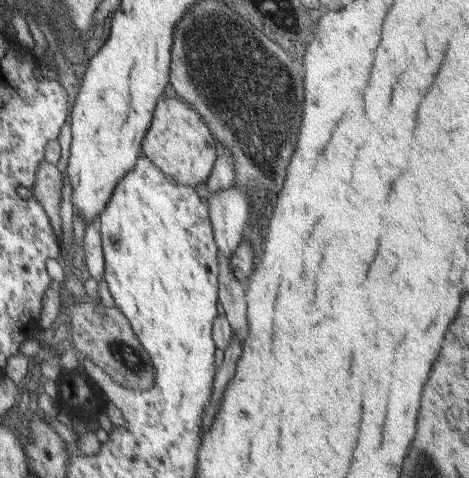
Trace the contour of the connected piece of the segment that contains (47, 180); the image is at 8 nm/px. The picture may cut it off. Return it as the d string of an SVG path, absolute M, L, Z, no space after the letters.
M44 160L39 165L39 172L37 173L36 187L32 190L31 197L36 198L45 207L45 210L50 216L54 231L59 237L61 245L62 231L62 217L60 217L60 203L62 203L62 173L60 169Z

